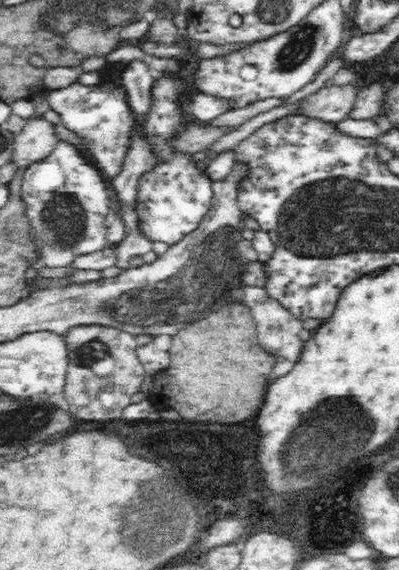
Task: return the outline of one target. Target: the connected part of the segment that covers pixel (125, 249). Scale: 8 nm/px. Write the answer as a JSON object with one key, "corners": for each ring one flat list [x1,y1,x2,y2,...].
{"corners":[[122,206,117,208,119,215,126,225,126,236,124,240,114,245,116,257,118,257,118,268,128,269,131,267,130,258,132,256,142,256,152,250,153,242,140,230,139,220,135,211,135,206,128,208]]}

